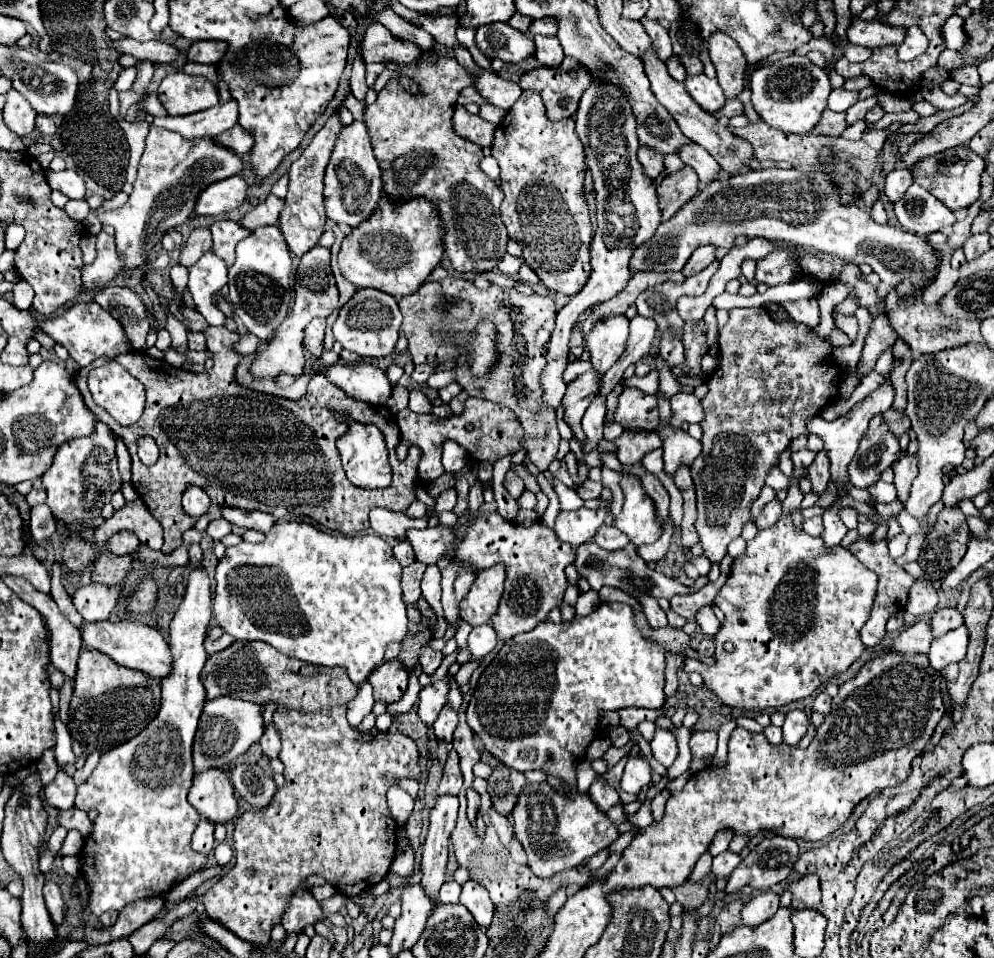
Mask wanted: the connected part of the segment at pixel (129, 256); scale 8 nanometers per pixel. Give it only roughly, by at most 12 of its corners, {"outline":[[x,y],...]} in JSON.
{"outline":[[151,126],[127,204],[95,210],[115,228],[127,276],[197,196],[241,172],[213,138]]}

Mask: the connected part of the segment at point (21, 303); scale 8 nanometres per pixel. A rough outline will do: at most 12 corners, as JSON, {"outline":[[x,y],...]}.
{"outline":[[19,280],[13,288],[13,304],[29,310],[33,288]]}

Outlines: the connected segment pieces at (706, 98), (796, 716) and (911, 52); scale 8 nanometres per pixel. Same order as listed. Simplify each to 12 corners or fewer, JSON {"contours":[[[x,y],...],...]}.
{"contours":[[[687,76],[685,88],[709,114],[725,104],[715,78]],[[791,710],[783,724],[785,744],[795,746],[807,734],[809,716]],[[921,26],[907,30],[905,42],[897,50],[901,62],[915,60],[929,46]]]}

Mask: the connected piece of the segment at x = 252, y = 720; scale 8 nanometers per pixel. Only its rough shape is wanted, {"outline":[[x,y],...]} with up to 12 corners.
{"outline":[[205,702],[195,772],[227,768],[263,736],[263,706]]}

